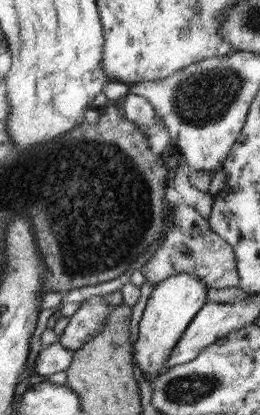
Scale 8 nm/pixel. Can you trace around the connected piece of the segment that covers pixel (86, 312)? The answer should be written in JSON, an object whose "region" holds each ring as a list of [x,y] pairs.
{"region":[[[90,296],[82,302],[77,311],[68,318],[67,328],[59,338],[59,343],[65,349],[75,351],[83,347],[91,337],[98,333],[100,328],[105,326],[105,319],[109,317],[109,311],[113,306],[103,296]]]}

